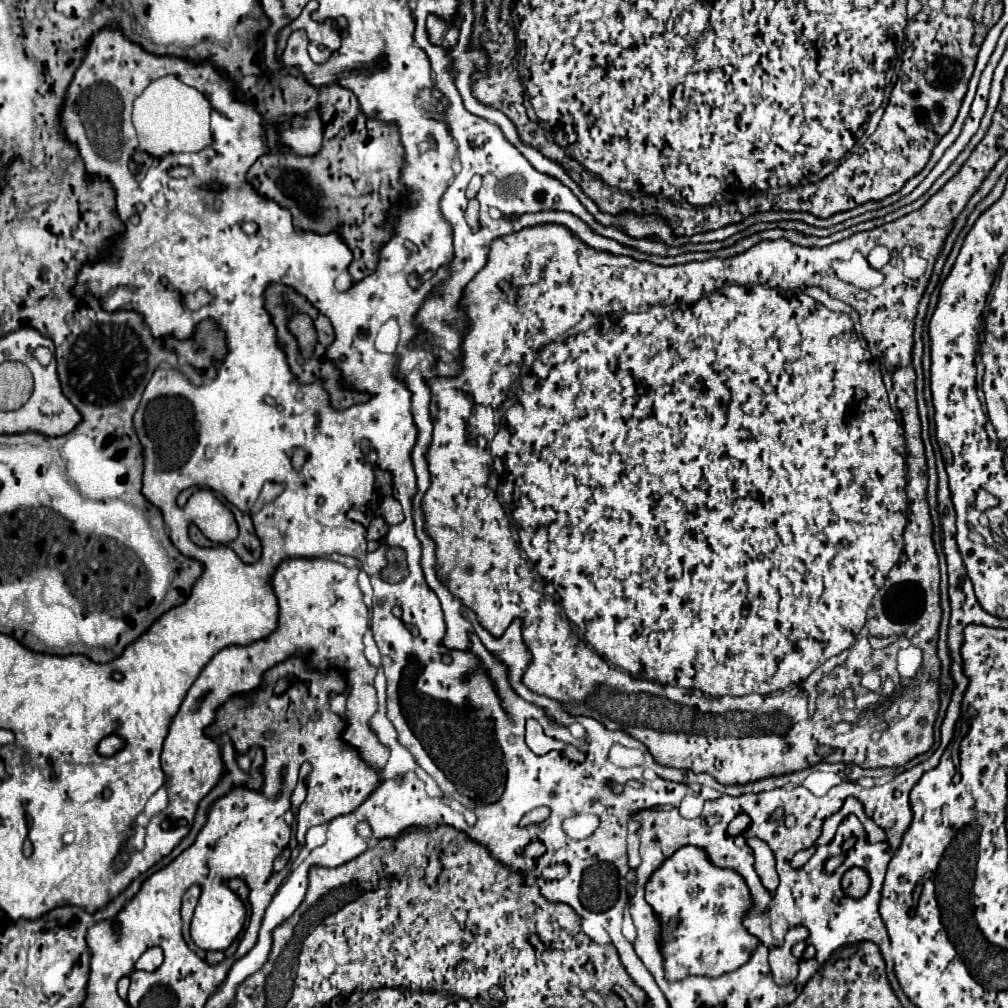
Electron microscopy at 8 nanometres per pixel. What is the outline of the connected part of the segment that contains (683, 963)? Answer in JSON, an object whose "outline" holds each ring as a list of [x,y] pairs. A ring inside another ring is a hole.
{"outline":[[[680,846],[672,856],[668,856],[648,878],[646,886],[646,902],[650,904],[654,916],[660,920],[660,954],[664,958],[664,970],[668,982],[676,982],[676,978],[686,976],[710,976],[718,978],[726,972],[732,972],[746,964],[756,950],[758,938],[750,934],[742,920],[748,914],[748,910],[754,906],[750,888],[746,880],[732,868],[720,868],[714,866],[708,860],[708,854],[698,846]],[[668,922],[676,922],[670,940],[668,940]]]}

